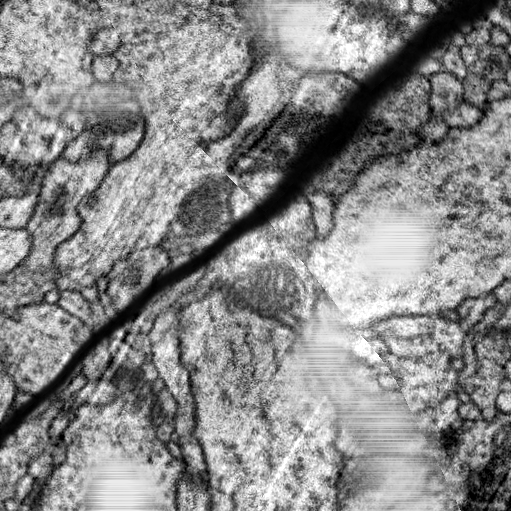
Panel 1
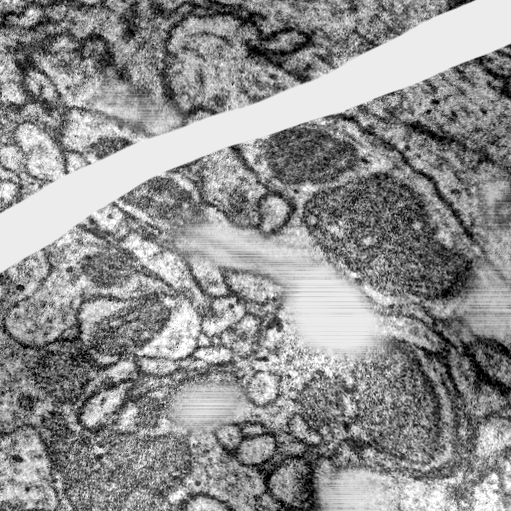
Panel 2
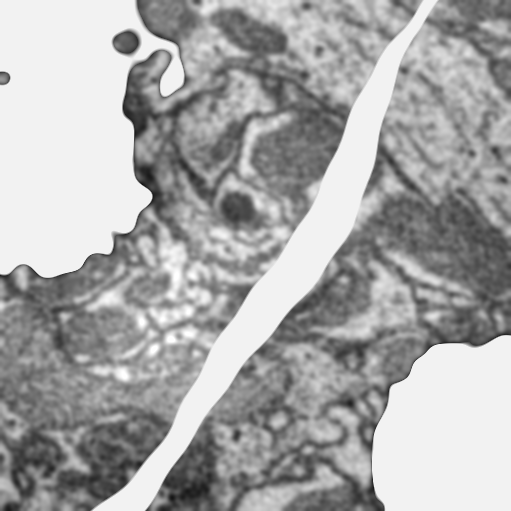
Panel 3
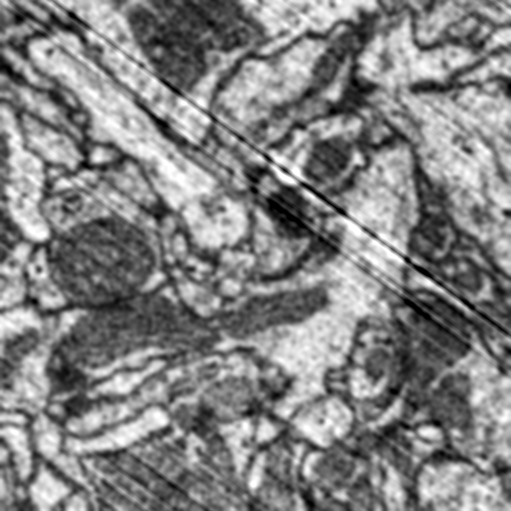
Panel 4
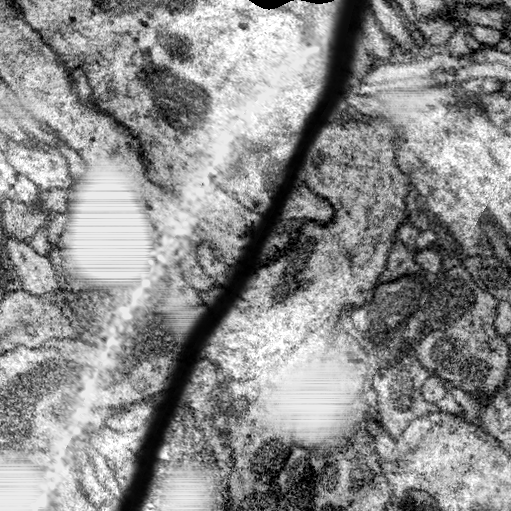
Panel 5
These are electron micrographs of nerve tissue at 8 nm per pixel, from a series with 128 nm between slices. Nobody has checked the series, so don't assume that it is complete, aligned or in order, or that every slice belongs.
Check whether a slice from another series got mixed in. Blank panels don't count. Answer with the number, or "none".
1

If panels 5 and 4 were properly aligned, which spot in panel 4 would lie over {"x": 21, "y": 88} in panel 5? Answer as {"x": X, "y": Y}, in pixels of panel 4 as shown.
{"x": 29, "y": 53}

